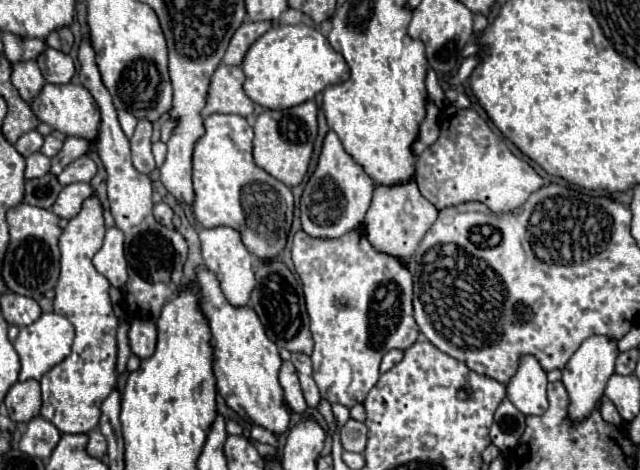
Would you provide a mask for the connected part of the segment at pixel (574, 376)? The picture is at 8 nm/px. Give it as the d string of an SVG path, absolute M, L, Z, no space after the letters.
M590 336L580 344L580 348L572 354L568 364L562 368L562 382L570 394L568 414L572 420L584 420L594 410L594 406L602 400L606 382L614 374L614 362L618 354L620 354L618 344L610 336Z

